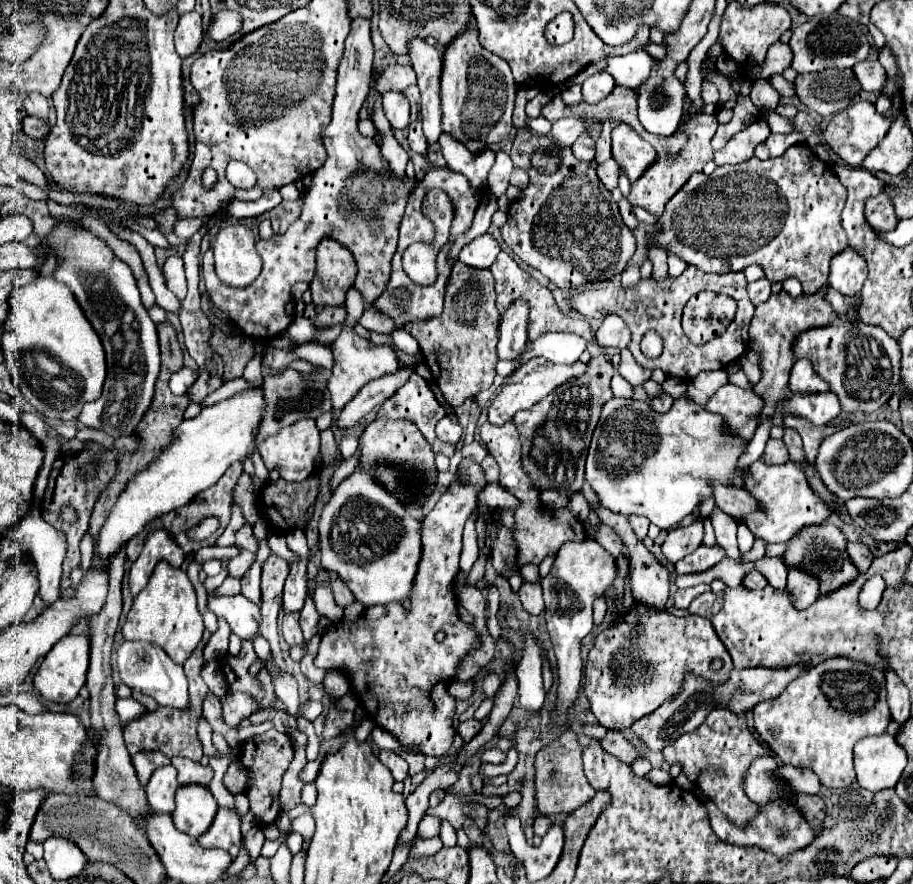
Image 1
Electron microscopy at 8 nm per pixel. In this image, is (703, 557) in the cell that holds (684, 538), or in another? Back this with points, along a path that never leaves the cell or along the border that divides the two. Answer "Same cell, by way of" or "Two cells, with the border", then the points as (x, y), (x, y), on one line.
Two cells, with the border (675, 564), (678, 563), (678, 560), (685, 558), (686, 556), (688, 556), (688, 554), (692, 554), (692, 552), (695, 552), (702, 545)

